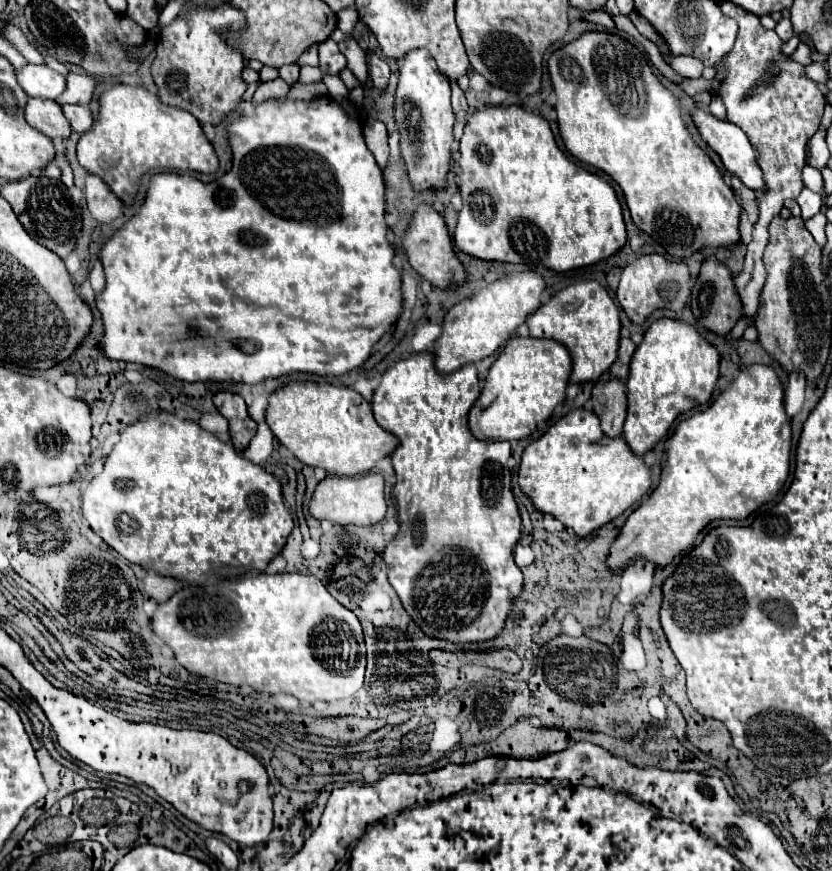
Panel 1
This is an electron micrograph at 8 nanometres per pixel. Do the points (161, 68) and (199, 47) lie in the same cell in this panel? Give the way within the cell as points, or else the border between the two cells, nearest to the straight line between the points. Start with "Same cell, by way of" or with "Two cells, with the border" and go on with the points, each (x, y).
Same cell, by way of (184, 61)

